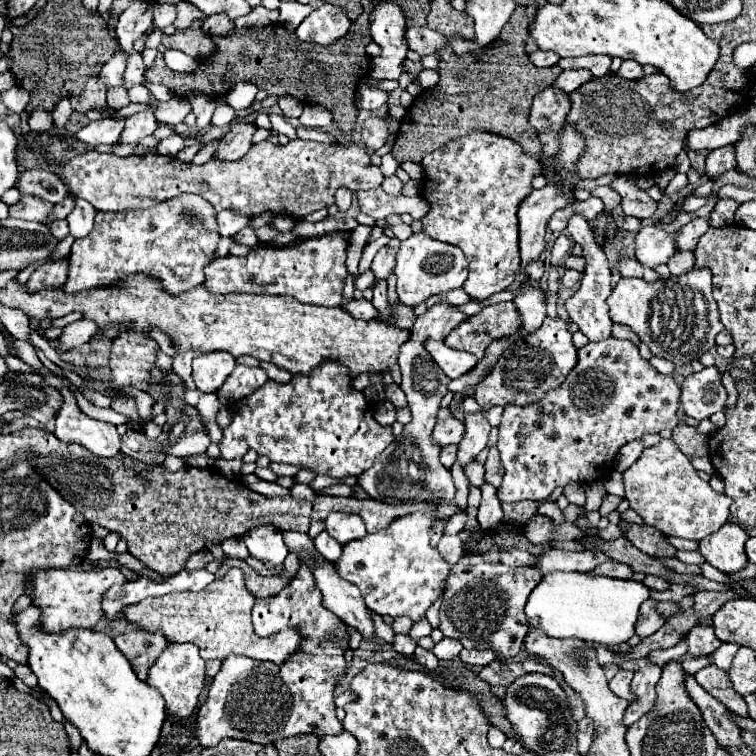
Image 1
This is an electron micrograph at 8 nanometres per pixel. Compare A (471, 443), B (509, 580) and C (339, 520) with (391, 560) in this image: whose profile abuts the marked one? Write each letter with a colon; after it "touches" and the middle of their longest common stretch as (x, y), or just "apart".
A: apart
B: touches (446, 584)
C: touches (355, 540)

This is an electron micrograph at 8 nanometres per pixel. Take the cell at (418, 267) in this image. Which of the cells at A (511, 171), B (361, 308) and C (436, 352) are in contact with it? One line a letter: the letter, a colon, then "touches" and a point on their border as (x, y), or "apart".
A: touches (452, 245)
B: apart
C: apart

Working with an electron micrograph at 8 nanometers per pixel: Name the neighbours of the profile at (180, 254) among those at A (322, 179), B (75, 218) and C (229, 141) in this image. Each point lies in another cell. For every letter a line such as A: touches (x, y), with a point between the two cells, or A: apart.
A: touches (164, 201)
B: touches (91, 230)
C: apart

